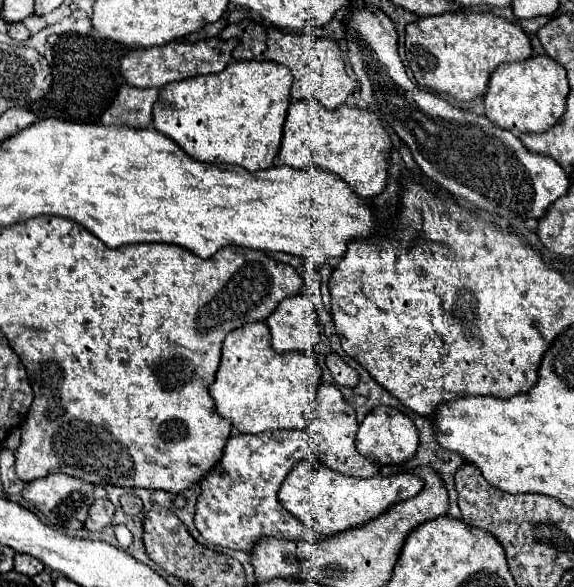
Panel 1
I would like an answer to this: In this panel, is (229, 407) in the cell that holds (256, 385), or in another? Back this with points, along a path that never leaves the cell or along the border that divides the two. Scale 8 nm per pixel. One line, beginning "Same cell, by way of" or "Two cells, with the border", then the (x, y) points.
Same cell, by way of (242, 399)

